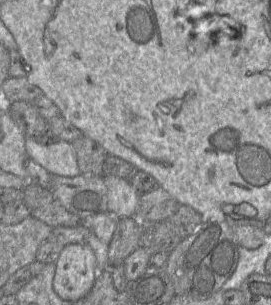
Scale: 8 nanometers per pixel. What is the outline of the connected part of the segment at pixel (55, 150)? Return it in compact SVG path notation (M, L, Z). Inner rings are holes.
M26 137L25 146L27 157L43 166L50 174L64 177L81 174L71 143L56 141L46 145Z

